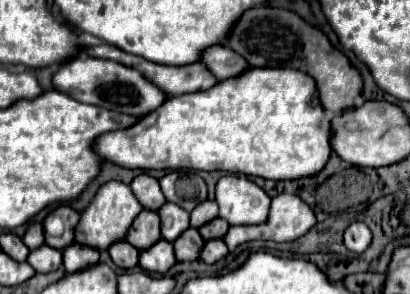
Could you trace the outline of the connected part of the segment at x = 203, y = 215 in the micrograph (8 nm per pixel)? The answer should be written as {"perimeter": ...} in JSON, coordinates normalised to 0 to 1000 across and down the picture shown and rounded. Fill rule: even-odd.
{"perimeter":[[[498,680],[463,721],[463,769],[483,776],[483,762],[517,748],[517,735],[532,735],[532,707],[517,680]]]}

